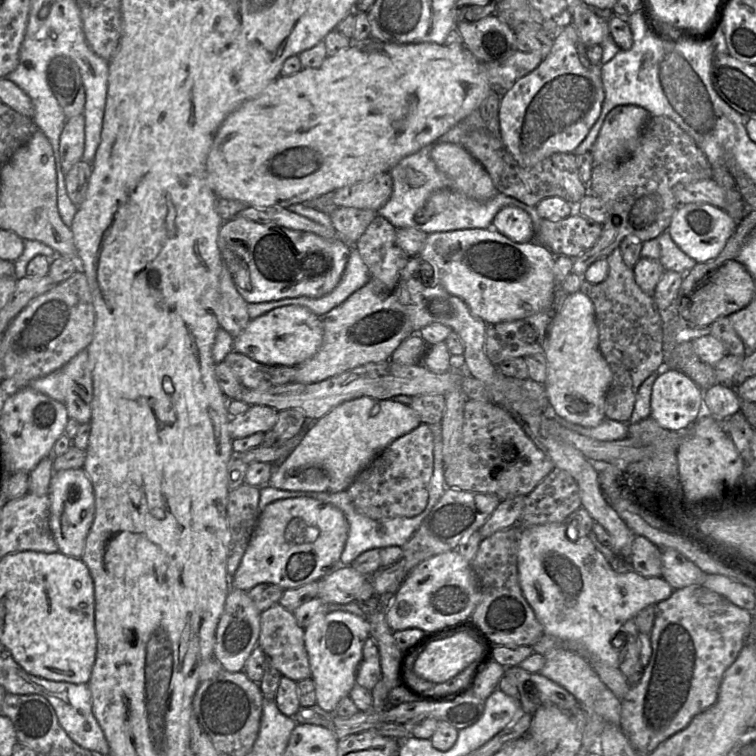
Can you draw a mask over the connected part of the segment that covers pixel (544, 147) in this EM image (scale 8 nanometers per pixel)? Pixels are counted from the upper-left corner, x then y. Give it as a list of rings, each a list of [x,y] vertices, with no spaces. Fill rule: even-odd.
[[[574,25],[562,26],[550,53],[533,71],[518,79],[501,95],[498,112],[499,137],[507,151],[523,167],[531,167],[554,153],[572,153],[585,139],[598,119],[604,100],[600,65],[585,67],[577,51],[578,31]]]

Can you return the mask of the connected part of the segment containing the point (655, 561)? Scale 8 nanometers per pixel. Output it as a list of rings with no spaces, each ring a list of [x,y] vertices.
[[[635,536],[629,558],[632,570],[645,577],[660,577],[662,549],[644,536]]]

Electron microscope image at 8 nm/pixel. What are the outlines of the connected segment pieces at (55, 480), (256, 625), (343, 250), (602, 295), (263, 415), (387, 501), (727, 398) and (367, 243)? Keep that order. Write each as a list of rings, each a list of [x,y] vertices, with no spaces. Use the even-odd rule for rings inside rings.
[[[83,468],[54,472],[49,488],[49,498],[49,523],[59,547],[58,552],[81,558],[95,516],[95,498],[90,478]]]
[[[231,589],[224,603],[224,610],[216,629],[213,657],[229,672],[243,670],[246,660],[258,643],[260,633],[260,614],[248,593]]]
[[[239,216],[223,222],[218,246],[225,267],[247,303],[327,295],[340,282],[352,247],[342,237],[325,239],[313,232],[261,224]],[[243,268],[249,277],[249,289],[236,283],[236,270]]]
[[[620,248],[615,249],[606,258],[609,271],[607,278],[598,284],[582,282],[580,291],[586,294],[594,304],[595,318],[599,330],[599,350],[612,371],[612,381],[605,398],[605,415],[611,420],[629,422],[632,415],[636,395],[641,384],[665,364],[663,330],[661,313],[657,309],[652,296],[644,293],[634,279],[633,269],[629,268]]]
[[[250,405],[248,410],[233,416],[229,422],[232,440],[248,437],[254,433],[266,433],[276,424],[278,411],[264,405]]]
[[[421,422],[409,433],[395,439],[347,488],[357,513],[372,520],[413,517],[426,507],[434,469],[434,439],[429,424]]]
[[[714,384],[704,390],[704,411],[718,419],[726,419],[741,408],[741,399],[730,385]]]
[[[377,215],[355,243],[371,277],[396,288],[410,256],[398,245],[396,228]]]

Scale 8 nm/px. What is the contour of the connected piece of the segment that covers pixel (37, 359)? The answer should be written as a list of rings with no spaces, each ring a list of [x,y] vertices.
[[[77,270],[48,292],[34,298],[12,320],[3,335],[1,361],[4,377],[31,381],[61,369],[91,343],[95,310],[87,277]]]

